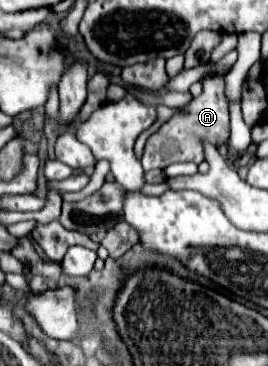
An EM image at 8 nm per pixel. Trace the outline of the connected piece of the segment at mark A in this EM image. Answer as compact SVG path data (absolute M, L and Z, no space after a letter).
M206 79L204 81L204 93L196 97L186 109L174 117L170 117L164 127L160 127L146 143L144 149L144 169L164 169L172 163L182 163L182 161L194 161L200 163L204 161L204 151L200 139L208 139L212 143L226 141L230 131L230 121L228 121L228 99L224 93L224 79Z

